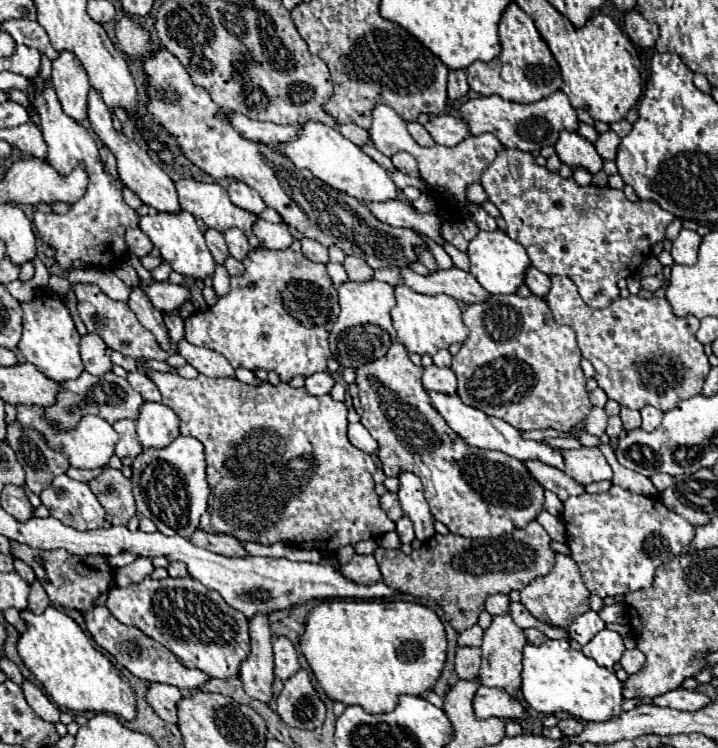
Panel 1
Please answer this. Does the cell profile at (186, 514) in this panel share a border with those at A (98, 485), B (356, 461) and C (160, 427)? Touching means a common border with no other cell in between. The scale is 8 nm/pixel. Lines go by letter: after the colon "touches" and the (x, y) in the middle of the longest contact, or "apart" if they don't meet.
A: touches (133, 496)
B: touches (206, 472)
C: touches (164, 446)

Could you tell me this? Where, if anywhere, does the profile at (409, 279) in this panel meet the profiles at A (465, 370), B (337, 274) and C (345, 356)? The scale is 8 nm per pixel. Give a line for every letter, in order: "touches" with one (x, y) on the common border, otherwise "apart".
A: touches (478, 302)
B: apart
C: touches (383, 282)

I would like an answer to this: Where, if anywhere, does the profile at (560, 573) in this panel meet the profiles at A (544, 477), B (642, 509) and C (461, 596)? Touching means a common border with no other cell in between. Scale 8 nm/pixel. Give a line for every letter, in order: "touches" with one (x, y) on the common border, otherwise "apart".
A: apart
B: touches (581, 575)
C: touches (540, 576)

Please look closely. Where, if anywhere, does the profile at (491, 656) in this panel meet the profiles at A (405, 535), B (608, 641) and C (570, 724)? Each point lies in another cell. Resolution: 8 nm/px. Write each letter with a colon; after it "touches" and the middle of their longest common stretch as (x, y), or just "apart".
A: apart
B: apart
C: apart

